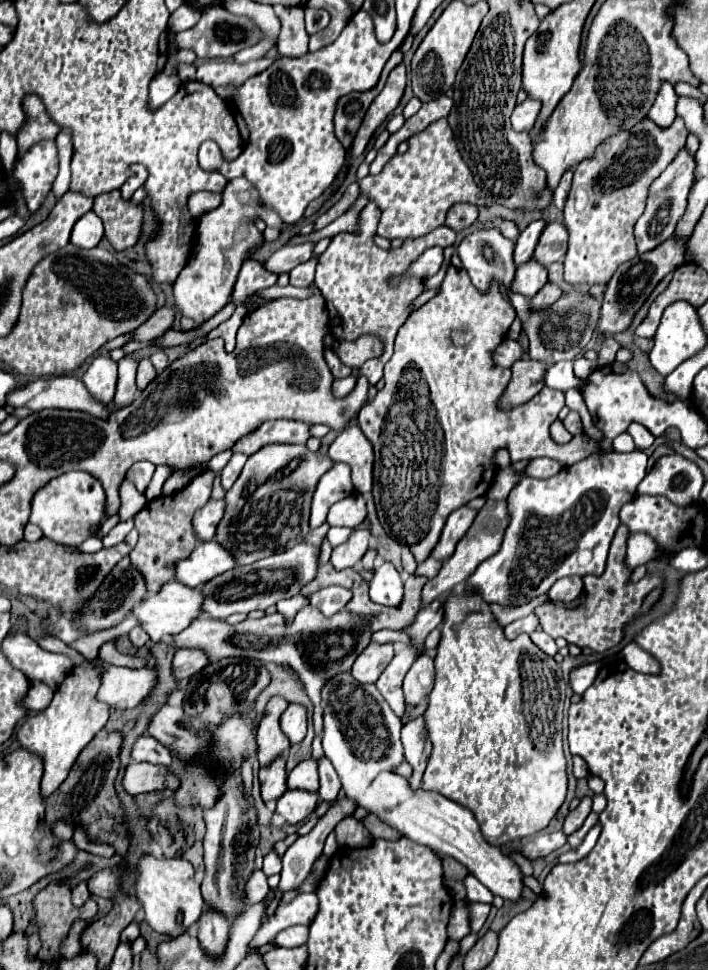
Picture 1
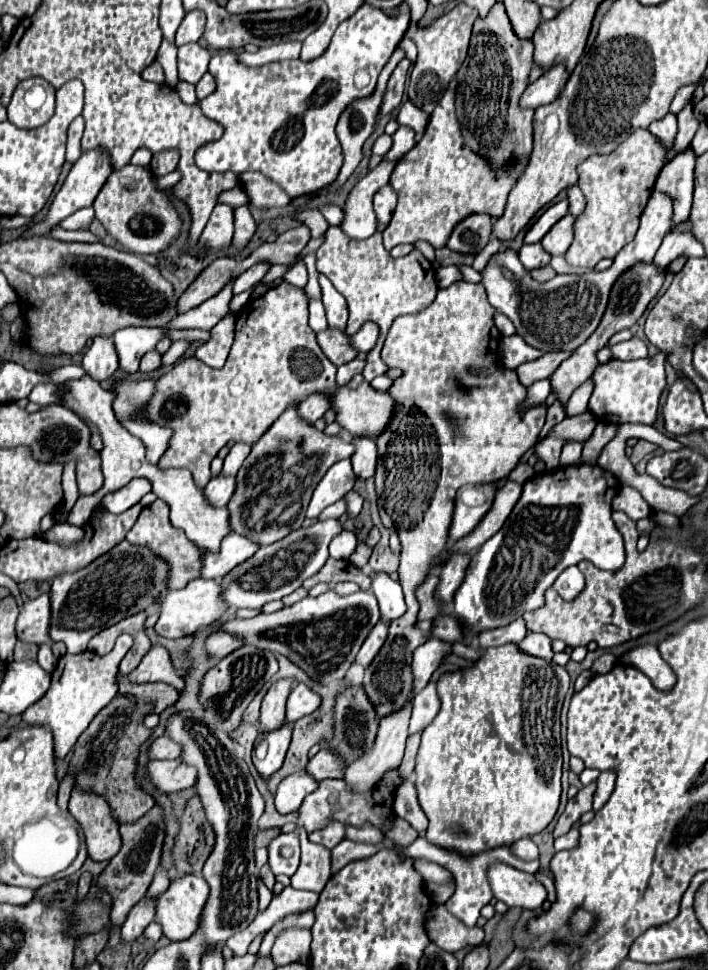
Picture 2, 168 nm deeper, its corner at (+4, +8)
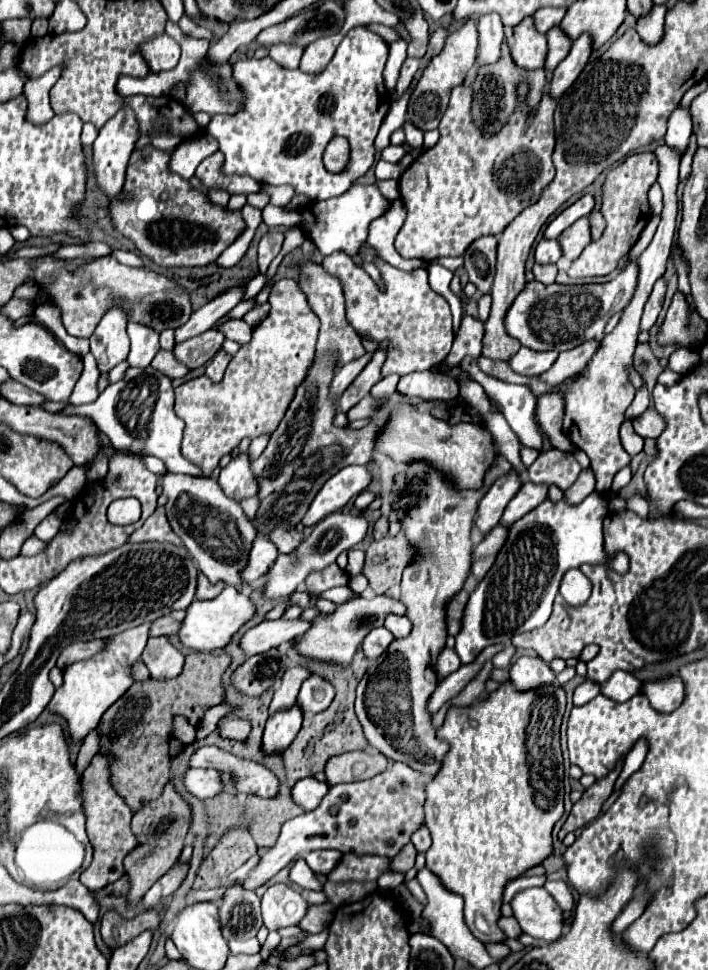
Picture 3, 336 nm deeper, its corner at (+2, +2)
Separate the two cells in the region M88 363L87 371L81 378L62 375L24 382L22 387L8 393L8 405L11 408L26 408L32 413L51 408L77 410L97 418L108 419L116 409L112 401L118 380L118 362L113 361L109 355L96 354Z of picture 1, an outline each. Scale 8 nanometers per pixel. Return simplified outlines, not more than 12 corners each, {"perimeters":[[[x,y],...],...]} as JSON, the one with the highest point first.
{"perimeters":[[[94,355],[80,378],[92,398],[114,400],[118,362]],[[73,375],[40,377],[8,393],[11,408],[61,408],[108,419]]]}

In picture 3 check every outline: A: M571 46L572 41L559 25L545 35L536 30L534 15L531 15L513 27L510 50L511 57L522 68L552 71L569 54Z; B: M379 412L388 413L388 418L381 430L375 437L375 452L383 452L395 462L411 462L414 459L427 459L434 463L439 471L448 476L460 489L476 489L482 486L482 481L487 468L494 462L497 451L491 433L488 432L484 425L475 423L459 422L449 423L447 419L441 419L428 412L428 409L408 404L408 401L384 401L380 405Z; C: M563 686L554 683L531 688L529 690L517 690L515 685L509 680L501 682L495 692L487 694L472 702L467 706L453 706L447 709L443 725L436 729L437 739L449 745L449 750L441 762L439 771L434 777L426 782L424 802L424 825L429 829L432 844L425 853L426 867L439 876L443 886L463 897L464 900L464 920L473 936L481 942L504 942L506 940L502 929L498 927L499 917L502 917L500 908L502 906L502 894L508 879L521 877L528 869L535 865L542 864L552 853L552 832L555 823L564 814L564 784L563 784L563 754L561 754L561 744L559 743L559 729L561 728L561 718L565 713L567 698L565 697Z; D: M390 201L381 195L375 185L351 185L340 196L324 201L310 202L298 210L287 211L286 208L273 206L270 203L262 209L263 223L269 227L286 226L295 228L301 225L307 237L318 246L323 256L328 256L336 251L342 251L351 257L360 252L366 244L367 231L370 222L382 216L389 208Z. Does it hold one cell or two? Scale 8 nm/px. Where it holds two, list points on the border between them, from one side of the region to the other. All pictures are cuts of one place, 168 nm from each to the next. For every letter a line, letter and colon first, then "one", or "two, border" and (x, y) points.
A: two, border (546, 35), (547, 52), (543, 62), (544, 68)
B: one
C: one
D: one

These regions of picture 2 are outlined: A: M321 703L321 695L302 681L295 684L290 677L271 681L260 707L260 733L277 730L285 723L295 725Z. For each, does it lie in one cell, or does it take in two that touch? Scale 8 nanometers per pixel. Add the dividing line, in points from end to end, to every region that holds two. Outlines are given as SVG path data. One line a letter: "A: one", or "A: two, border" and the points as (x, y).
A: two, border (295, 684), (290, 689), (285, 702), (286, 722)

